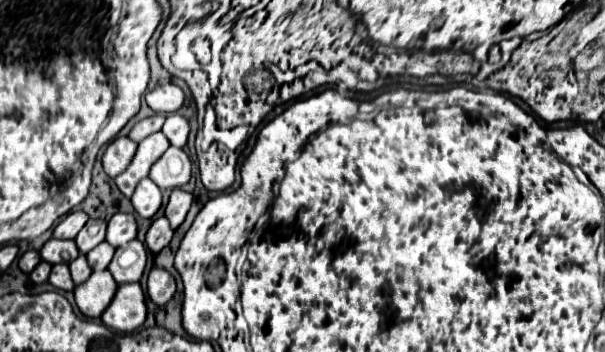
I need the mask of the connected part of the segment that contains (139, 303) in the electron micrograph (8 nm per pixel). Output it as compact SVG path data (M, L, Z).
M140 284L118 286L110 306L100 316L102 324L118 332L134 332L146 320L146 302Z

